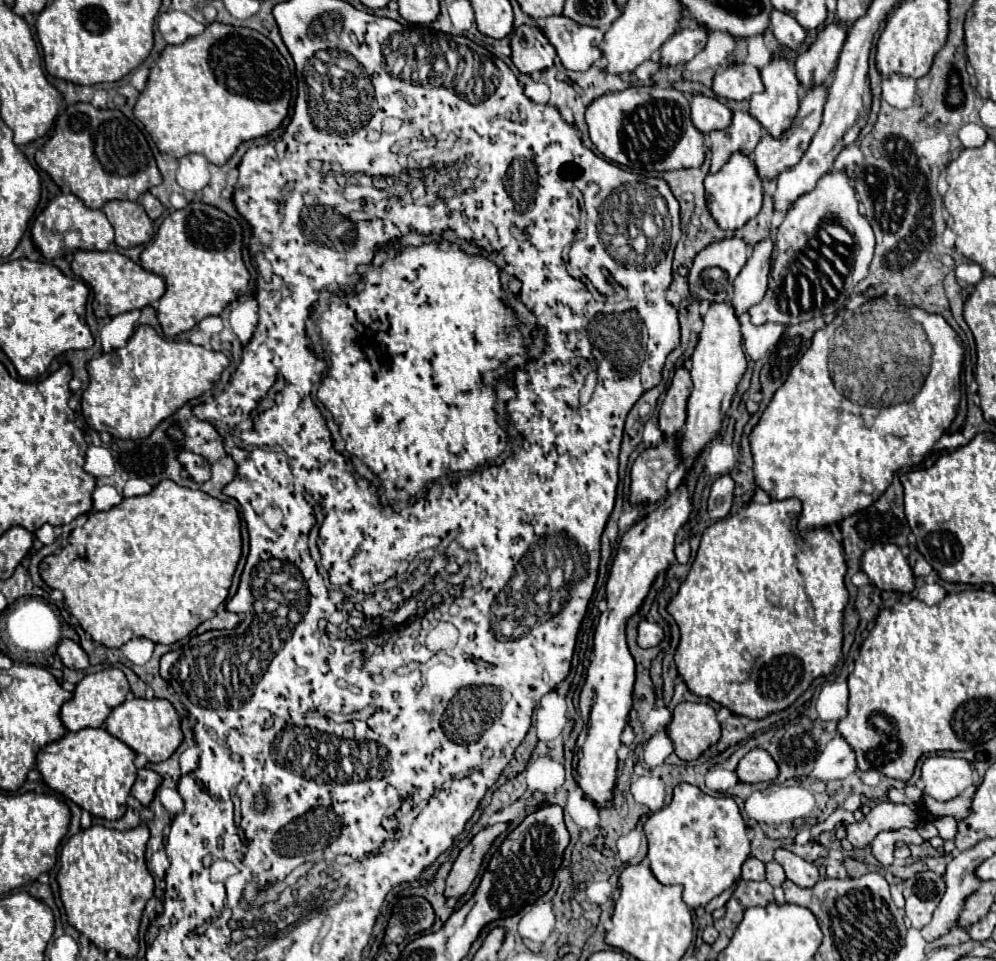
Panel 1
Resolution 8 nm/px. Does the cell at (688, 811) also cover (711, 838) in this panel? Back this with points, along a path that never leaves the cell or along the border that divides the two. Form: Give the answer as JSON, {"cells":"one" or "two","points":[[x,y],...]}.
{"cells":"one","points":[[704,820]]}

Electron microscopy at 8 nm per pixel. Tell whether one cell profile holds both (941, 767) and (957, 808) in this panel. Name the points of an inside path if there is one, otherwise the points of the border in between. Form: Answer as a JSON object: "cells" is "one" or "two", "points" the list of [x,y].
{"cells":"two","points":[[924,793],[937,800],[937,802],[948,802],[949,800],[954,800],[967,788],[974,785]]}

